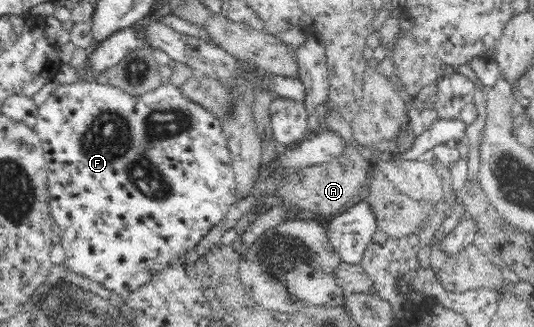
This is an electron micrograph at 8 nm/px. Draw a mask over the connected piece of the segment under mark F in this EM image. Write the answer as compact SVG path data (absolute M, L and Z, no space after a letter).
M172 80L139 96L131 95L112 85L103 86L96 81L60 84L57 90L38 106L37 124L33 130L41 137L42 149L45 150L47 188L51 194L50 216L58 226L59 241L67 268L72 274L83 275L122 297L147 285L159 271L177 266L179 258L193 250L201 239L207 236L209 230L225 218L229 208L241 195L241 191L237 189L236 172L227 148L227 139L222 132L222 123L215 115L204 110L201 103L188 100Z

